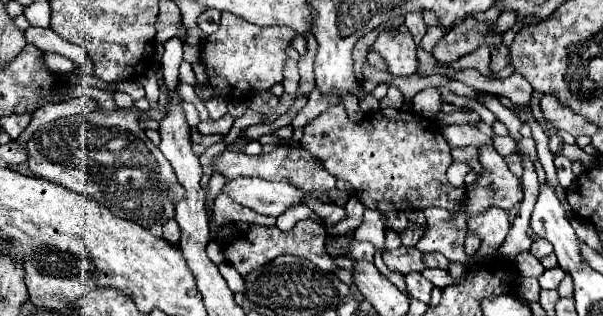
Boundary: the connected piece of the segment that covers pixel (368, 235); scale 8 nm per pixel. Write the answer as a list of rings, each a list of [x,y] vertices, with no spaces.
[[[365,210],[363,224],[353,234],[357,240],[369,240],[377,252],[385,250],[385,226],[381,222],[381,214],[373,210]]]

